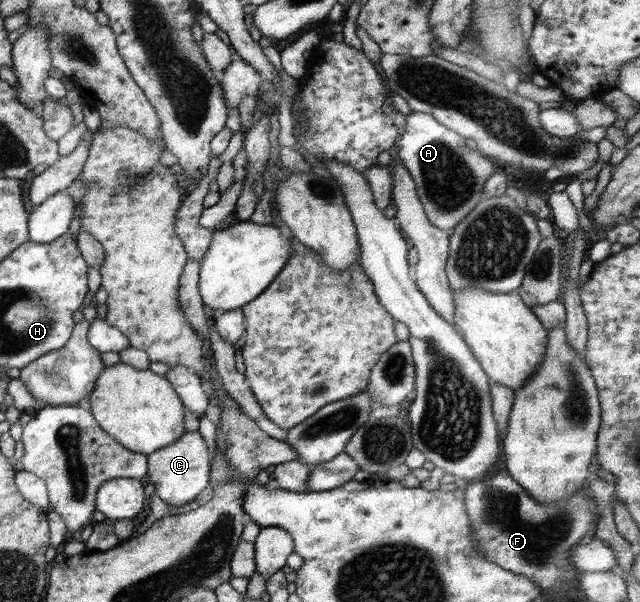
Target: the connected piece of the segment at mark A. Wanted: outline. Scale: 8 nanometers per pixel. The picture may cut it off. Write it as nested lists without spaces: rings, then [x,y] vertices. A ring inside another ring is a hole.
[[[410,111],[404,116],[404,133],[395,145],[397,163],[404,167],[413,180],[418,200],[421,202],[424,214],[432,226],[450,232],[468,211],[471,211],[483,198],[483,184],[492,174],[492,162],[478,150],[472,150],[464,144],[465,138],[458,133],[441,126],[432,115]]]

